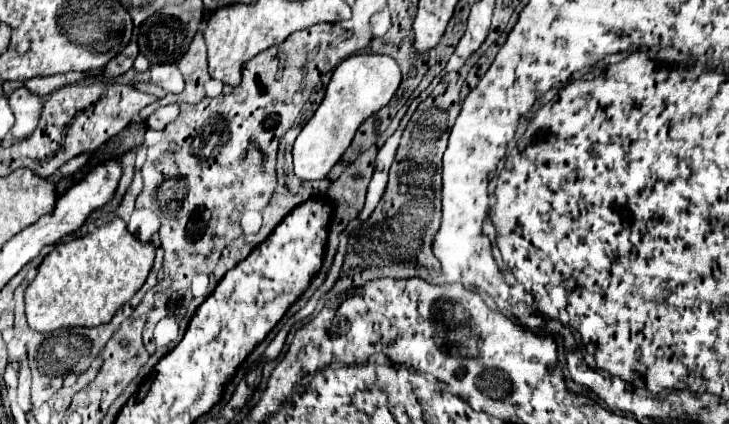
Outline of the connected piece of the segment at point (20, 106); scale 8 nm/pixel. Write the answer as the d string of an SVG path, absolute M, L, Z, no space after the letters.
M26 86L16 88L10 94L10 106L16 114L16 122L12 126L14 138L28 138L34 128L38 126L38 118L42 112L42 98L34 92L30 92Z

